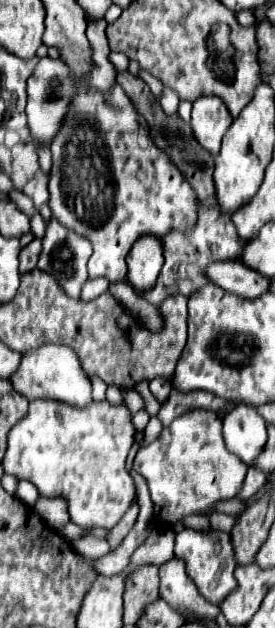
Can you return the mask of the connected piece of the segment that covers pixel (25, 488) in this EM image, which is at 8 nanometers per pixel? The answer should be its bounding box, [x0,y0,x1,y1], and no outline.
[16,481,40,507]

